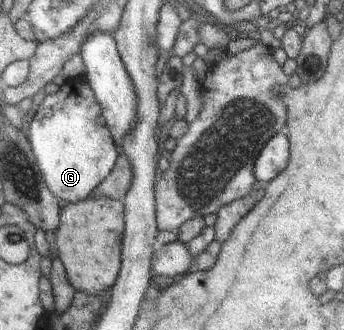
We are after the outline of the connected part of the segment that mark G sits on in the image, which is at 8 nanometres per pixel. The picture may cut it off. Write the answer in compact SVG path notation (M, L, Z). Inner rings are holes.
M75 82L70 86L60 88L57 92L46 96L27 132L34 157L47 188L59 199L69 203L77 203L90 197L90 194L111 174L117 160L116 144L113 144L109 126L102 115L102 105L94 96L94 91L87 82Z

